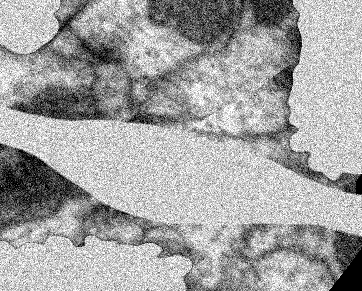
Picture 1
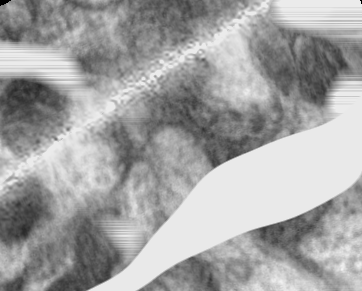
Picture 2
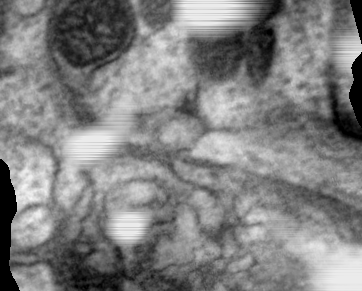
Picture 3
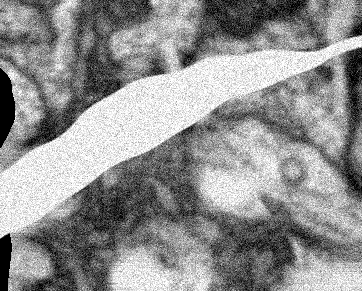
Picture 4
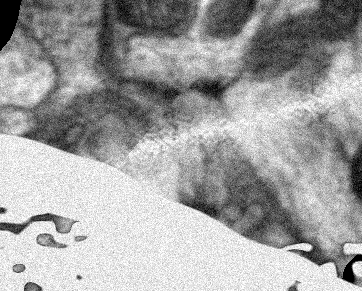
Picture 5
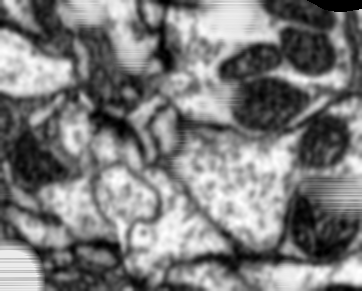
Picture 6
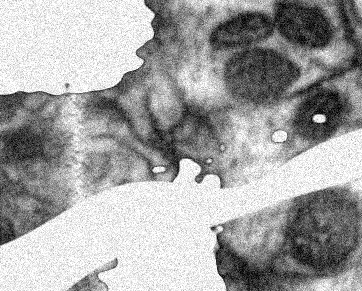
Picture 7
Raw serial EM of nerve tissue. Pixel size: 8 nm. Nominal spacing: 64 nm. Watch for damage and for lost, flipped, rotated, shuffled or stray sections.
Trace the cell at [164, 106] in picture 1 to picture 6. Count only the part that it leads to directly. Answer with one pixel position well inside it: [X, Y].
[163, 126]

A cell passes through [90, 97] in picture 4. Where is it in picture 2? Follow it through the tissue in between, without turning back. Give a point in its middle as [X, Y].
[28, 124]

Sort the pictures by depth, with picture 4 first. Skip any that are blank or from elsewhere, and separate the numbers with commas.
4, 2, 5, 3, 7, 6, 1

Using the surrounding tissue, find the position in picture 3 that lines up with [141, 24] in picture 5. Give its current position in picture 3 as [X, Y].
[95, 57]

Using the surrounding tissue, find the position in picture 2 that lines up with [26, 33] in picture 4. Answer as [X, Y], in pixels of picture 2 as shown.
[33, 17]

